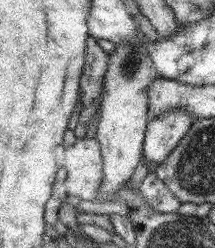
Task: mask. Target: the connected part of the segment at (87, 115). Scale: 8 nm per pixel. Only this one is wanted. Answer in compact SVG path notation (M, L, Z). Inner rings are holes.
M92 36L86 38L85 47L86 61L80 73L80 101L77 102L75 121L86 129L99 107L99 91L109 55L100 49Z

